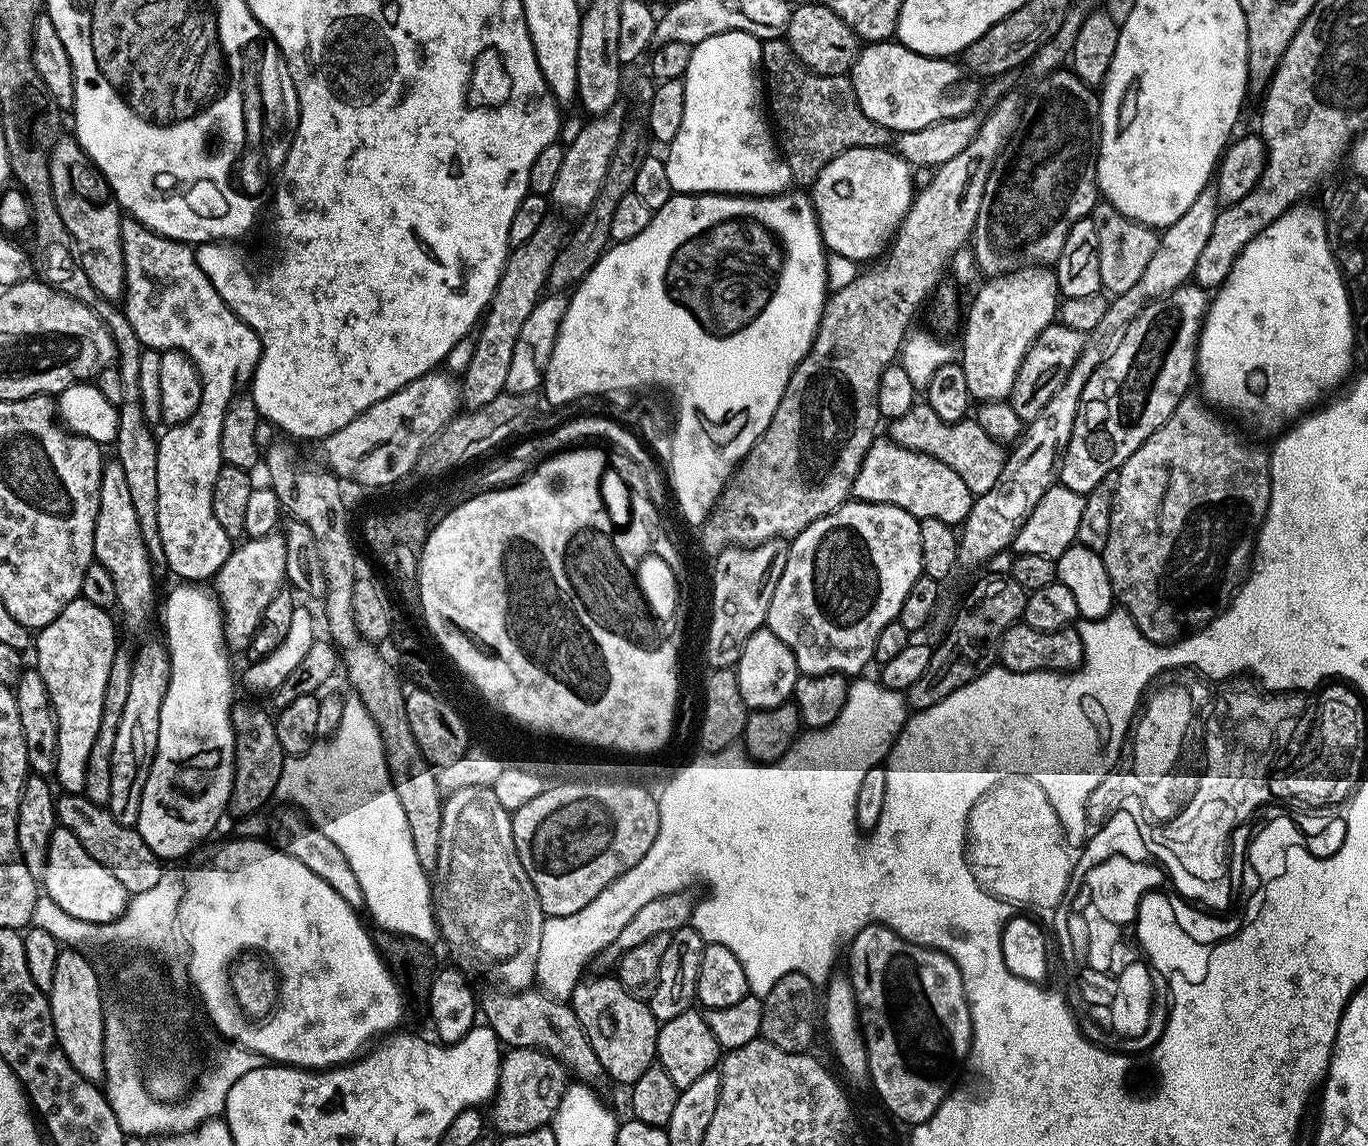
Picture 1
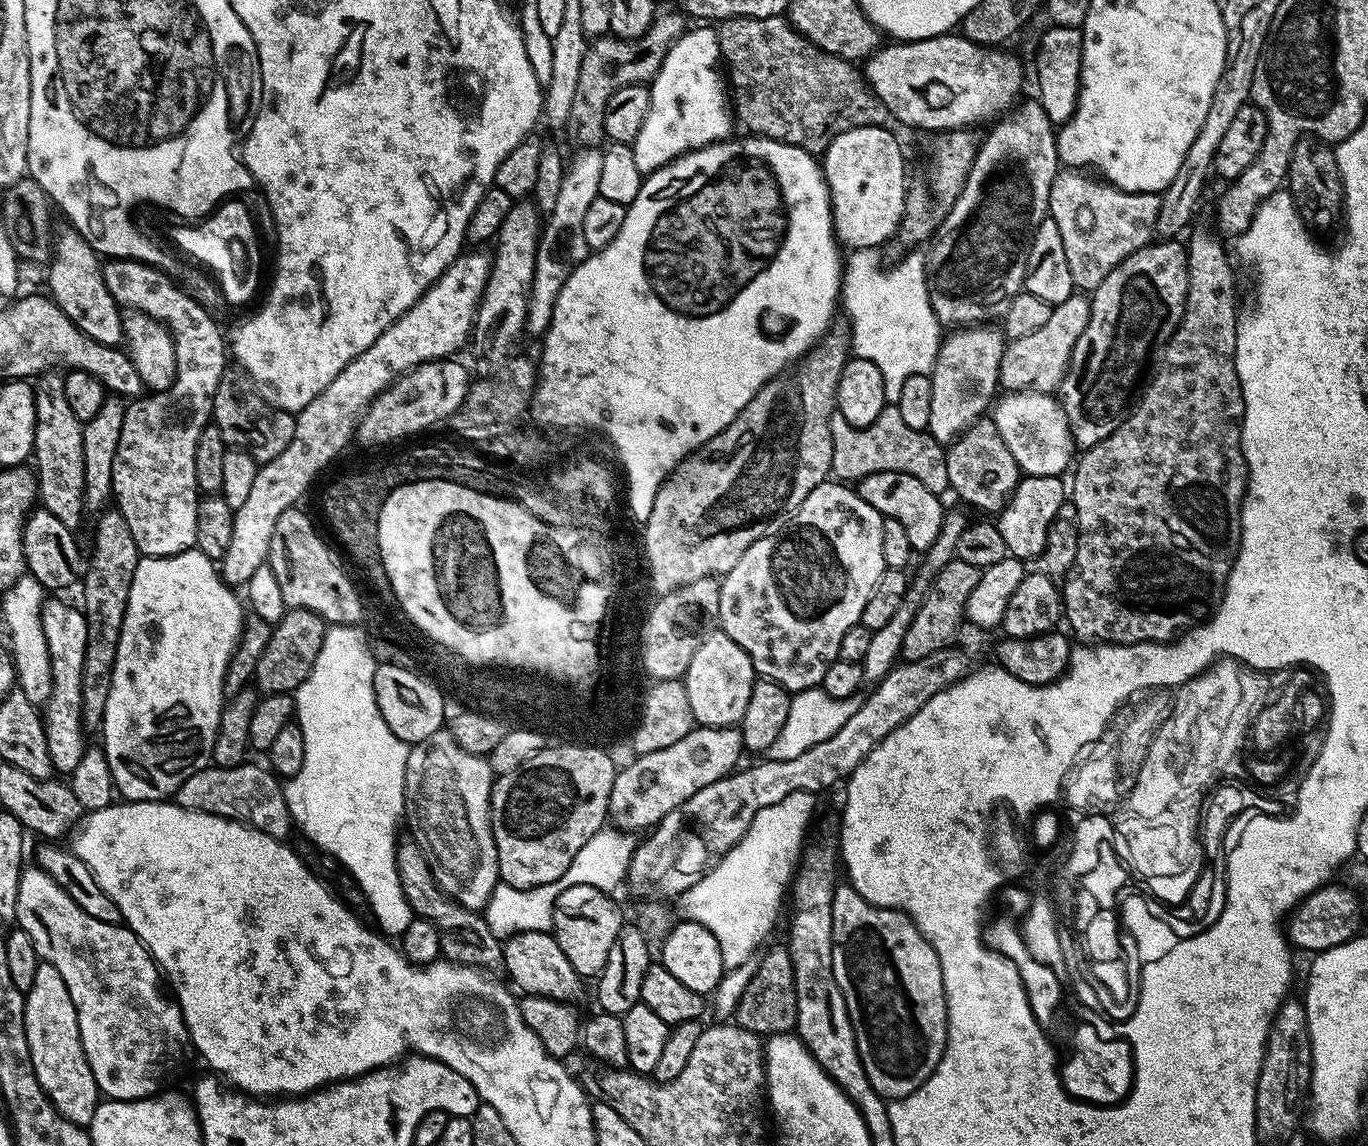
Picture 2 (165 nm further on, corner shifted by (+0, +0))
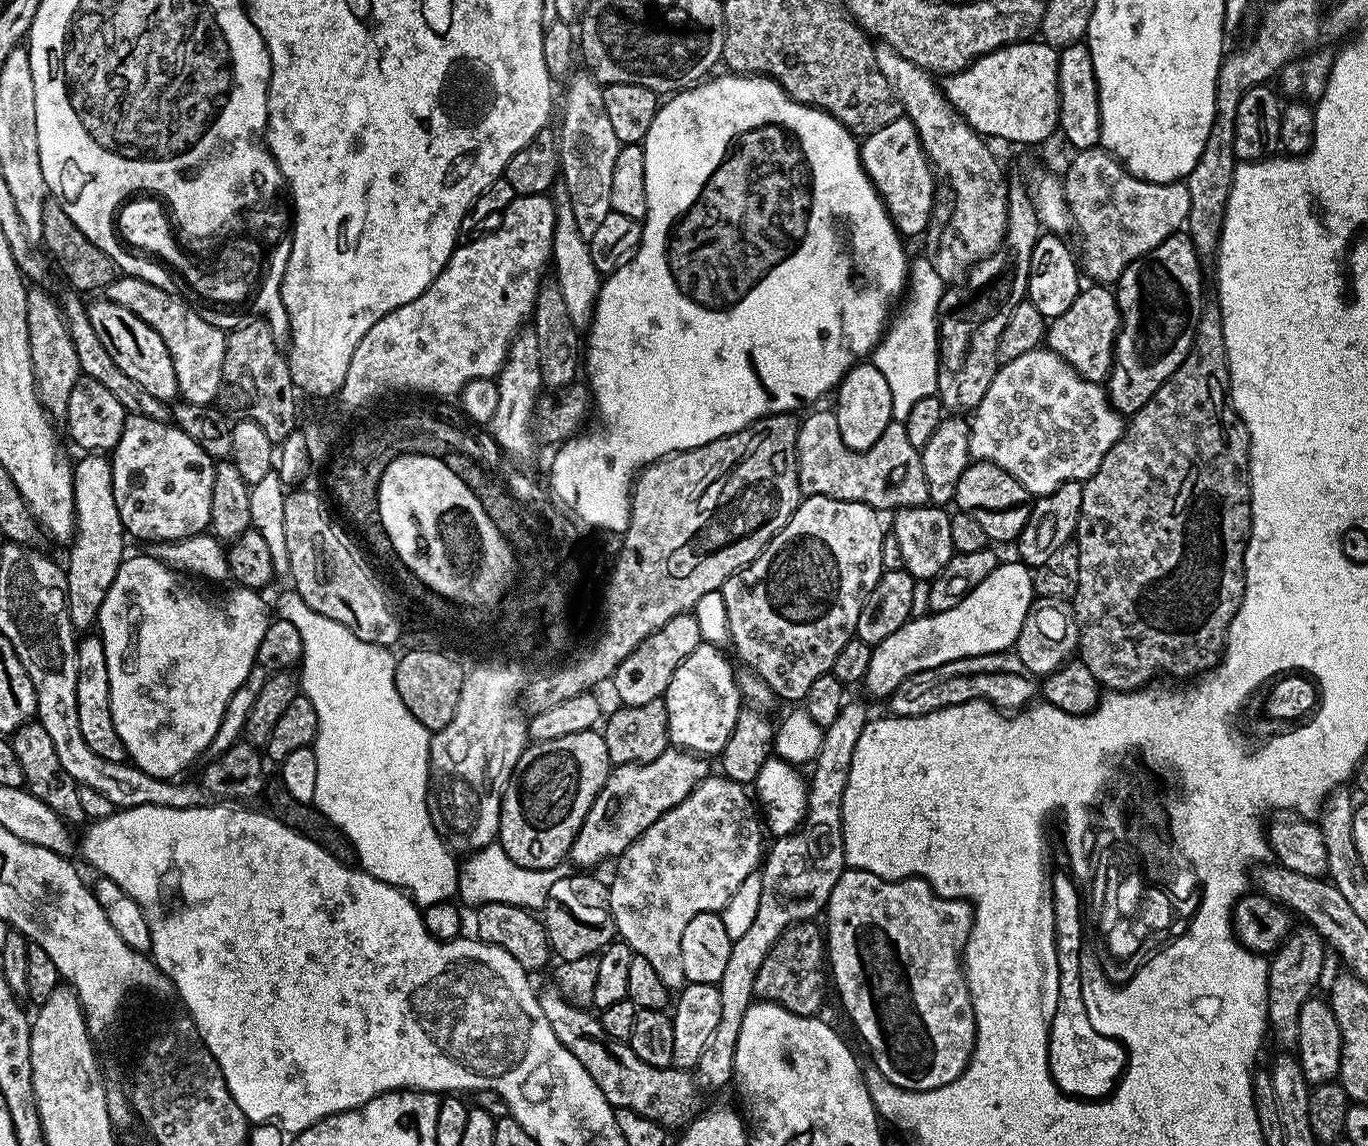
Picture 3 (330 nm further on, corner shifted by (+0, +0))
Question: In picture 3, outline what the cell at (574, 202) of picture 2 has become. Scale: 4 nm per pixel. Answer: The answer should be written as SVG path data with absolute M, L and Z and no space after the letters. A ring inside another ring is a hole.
M575 71L570 78L568 93L564 96L564 117L558 127L560 143L560 174L566 182L578 222L578 234L588 241L594 238L598 226L613 212L610 186L613 183L614 162L622 147L621 133L610 122L608 103L604 101L604 88L593 73Z

